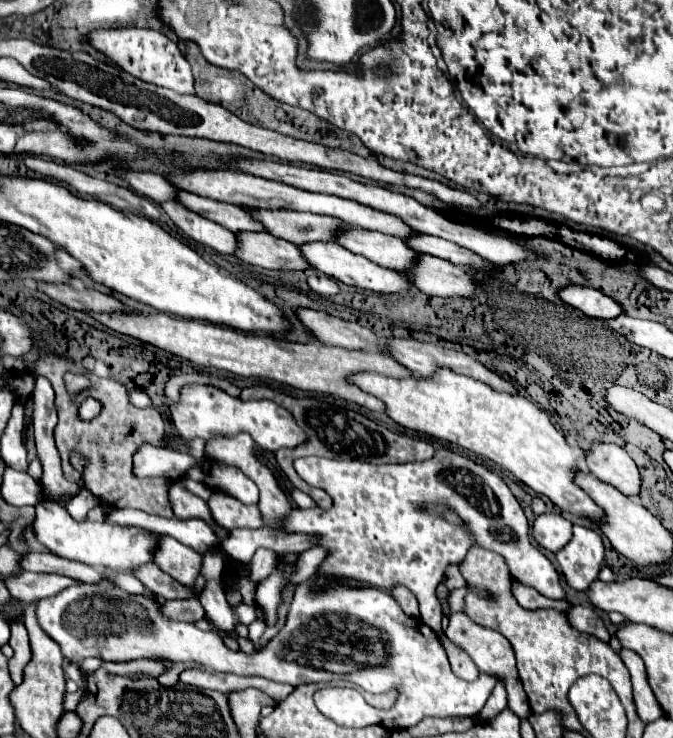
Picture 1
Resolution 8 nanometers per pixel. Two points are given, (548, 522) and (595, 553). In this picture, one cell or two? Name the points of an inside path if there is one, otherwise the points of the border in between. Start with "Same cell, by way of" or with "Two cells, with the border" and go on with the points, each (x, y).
Two cells, with the border (556, 554), (557, 551), (559, 551), (559, 549), (562, 549), (573, 538), (574, 525)

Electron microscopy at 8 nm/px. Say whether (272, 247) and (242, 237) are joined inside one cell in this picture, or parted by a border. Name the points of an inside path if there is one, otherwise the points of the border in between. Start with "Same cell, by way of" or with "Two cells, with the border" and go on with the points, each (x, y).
Same cell, by way of (257, 248)

